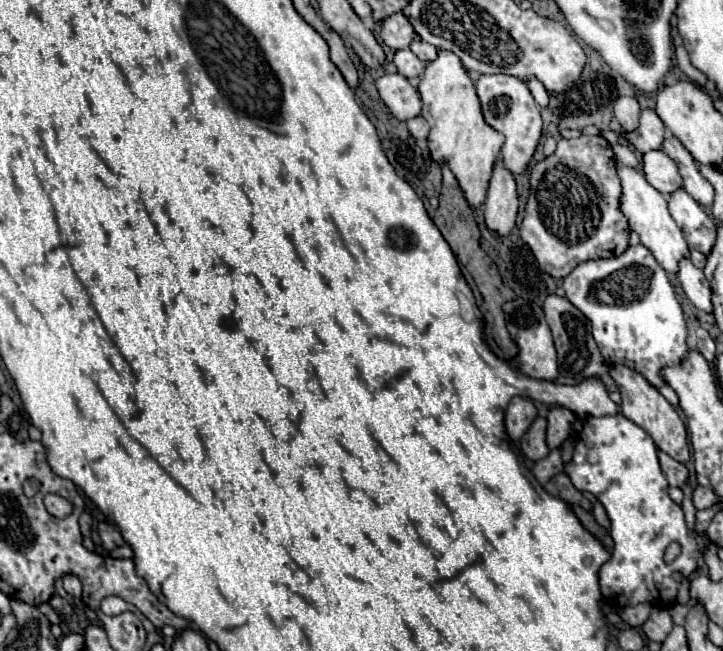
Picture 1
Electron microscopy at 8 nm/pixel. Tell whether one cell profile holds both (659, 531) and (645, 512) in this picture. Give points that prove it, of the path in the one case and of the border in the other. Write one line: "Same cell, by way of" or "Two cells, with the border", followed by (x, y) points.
Same cell, by way of (654, 520)

